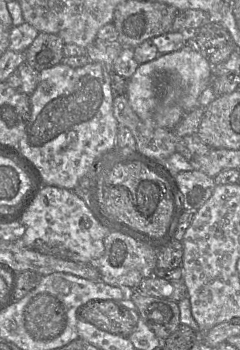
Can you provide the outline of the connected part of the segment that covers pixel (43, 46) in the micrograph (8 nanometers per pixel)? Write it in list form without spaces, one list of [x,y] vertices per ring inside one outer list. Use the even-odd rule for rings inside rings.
[[[39,33],[25,52],[26,63],[41,72],[63,61],[63,40],[51,33]]]

